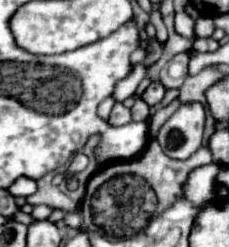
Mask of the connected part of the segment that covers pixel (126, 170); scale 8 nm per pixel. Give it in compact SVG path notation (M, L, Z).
M172 100L168 106L158 106L158 112L150 118L150 136L152 136L150 146L148 146L138 158L134 158L134 162L118 162L118 164L110 164L108 168L96 172L96 174L90 178L90 182L88 182L86 198L92 198L94 192L96 192L104 182L108 182L110 178L120 176L120 174L134 174L134 176L140 176L140 178L144 178L144 180L148 182L148 186L156 192L156 198L158 198L156 212L164 212L166 206L170 206L172 202L176 202L178 198L182 198L182 184L184 184L184 180L188 178L188 174L190 174L194 168L202 166L202 164L210 164L210 162L212 162L212 154L210 154L208 148L204 148L204 152L194 154L190 160L184 160L184 162L172 160L172 158L168 158L166 154L162 154L162 148L160 148L158 142L156 142L158 126L162 126L162 122L166 122L166 118L170 118L170 114L174 114L176 108L178 108L178 100Z

